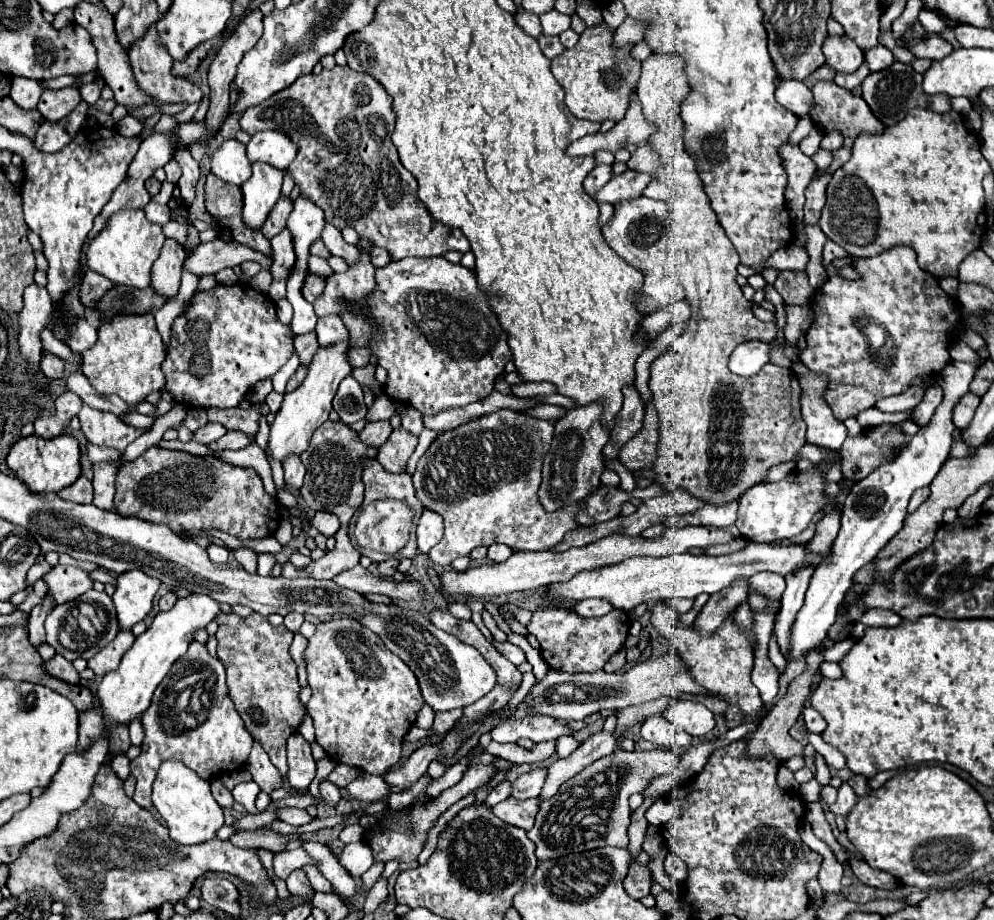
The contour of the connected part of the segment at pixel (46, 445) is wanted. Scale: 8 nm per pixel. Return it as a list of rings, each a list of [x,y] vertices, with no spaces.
[[[36,435],[18,439],[8,457],[8,467],[16,473],[20,481],[26,481],[26,487],[34,493],[58,493],[68,487],[80,475],[80,449],[78,441],[72,435],[60,435],[54,439],[42,439]]]

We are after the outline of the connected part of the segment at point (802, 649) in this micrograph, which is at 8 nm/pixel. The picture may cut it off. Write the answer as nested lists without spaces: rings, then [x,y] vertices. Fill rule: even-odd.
[[[958,361],[946,365],[946,369],[942,369],[938,375],[938,383],[944,391],[944,401],[936,409],[932,421],[926,427],[920,427],[920,431],[910,439],[910,445],[906,445],[906,449],[902,449],[892,461],[882,463],[850,489],[842,509],[842,527],[832,545],[830,557],[826,557],[826,563],[818,565],[806,591],[806,601],[798,611],[798,617],[794,619],[794,627],[790,627],[790,653],[786,653],[786,661],[796,661],[824,645],[828,631],[836,621],[836,609],[852,587],[852,575],[862,565],[872,561],[880,553],[880,549],[902,529],[910,495],[916,489],[930,485],[942,463],[948,459],[948,451],[956,433],[956,427],[952,423],[952,407],[962,395],[968,393],[968,385],[974,377],[976,367],[978,365],[974,363]]]

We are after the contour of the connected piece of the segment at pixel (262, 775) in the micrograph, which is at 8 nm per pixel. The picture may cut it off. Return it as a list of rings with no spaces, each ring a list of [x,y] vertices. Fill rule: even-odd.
[[[254,743],[252,747],[250,759],[248,759],[248,771],[252,773],[254,781],[260,785],[264,793],[270,793],[272,789],[284,785],[284,777],[278,773],[278,769],[274,769],[268,753],[258,743]]]

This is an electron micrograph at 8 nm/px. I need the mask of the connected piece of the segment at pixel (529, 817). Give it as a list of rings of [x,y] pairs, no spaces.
[[[510,797],[510,799],[494,805],[492,811],[502,821],[506,821],[510,825],[516,825],[516,827],[520,827],[524,831],[530,831],[534,821],[536,821],[536,813],[540,809],[540,803],[542,803],[540,797],[538,799],[536,797],[534,799],[526,799],[526,801],[518,801],[518,799]]]

